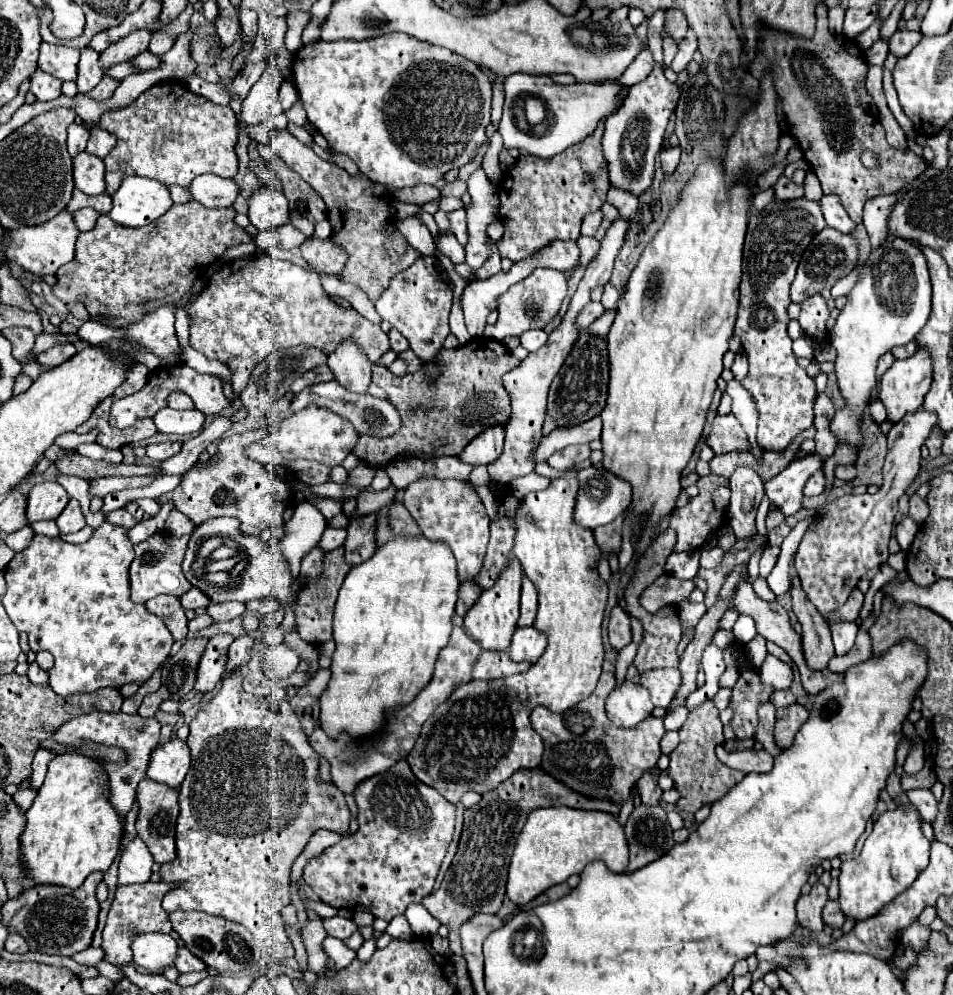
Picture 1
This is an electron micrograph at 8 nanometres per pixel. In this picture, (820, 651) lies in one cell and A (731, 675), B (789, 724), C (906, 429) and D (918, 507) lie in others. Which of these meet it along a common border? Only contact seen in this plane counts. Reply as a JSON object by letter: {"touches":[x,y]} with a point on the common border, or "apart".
{"A":"apart","B":"apart","C":{"touches":[805,594]},"D":"apart"}

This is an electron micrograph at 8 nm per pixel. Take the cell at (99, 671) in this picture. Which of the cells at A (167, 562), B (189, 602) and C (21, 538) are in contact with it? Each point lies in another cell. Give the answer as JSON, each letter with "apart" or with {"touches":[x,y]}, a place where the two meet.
{"A":{"touches":[129,579]},"B":"apart","C":{"touches":[28,546]}}

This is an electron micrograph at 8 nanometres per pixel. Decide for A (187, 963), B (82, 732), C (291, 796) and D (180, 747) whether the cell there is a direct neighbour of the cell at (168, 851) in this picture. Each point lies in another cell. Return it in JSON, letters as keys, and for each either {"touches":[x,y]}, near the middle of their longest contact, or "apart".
{"A":"apart","B":{"touches":[137,786]},"C":{"touches":[175,829]},"D":{"touches":[161,783]}}

